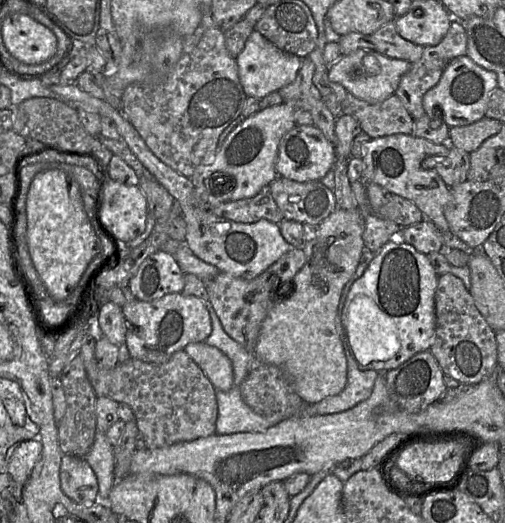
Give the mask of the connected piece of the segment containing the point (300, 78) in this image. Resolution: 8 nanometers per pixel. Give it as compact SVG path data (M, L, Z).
M309 57L303 58L301 67L295 80L277 92L283 98L283 102L293 104L296 109L302 109L311 114L314 125L319 128L324 136L335 146L336 118L323 102L320 92L313 84L315 65Z

